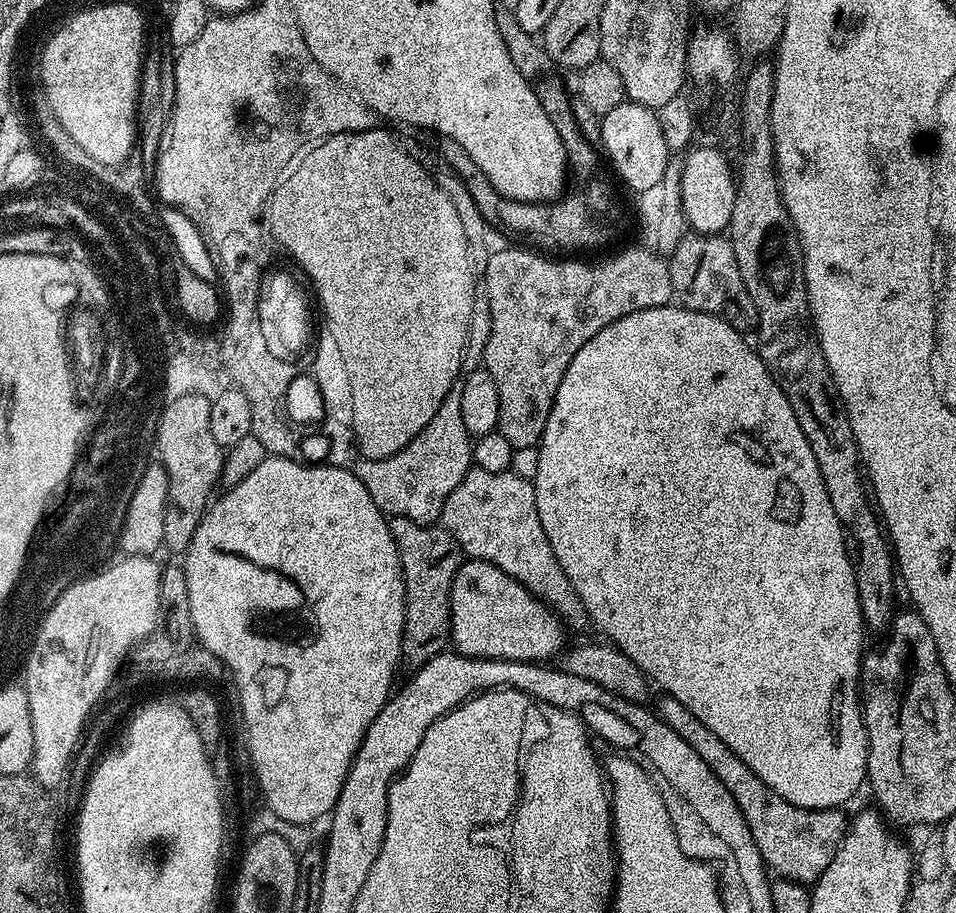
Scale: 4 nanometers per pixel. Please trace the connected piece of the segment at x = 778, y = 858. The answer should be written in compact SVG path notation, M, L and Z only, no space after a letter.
M667 694L659 698L661 700L654 708L660 719L670 726L670 730L679 734L682 742L686 742L686 746L690 746L690 750L694 750L694 754L698 754L698 758L702 758L710 770L714 770L714 778L718 778L718 782L730 790L730 798L734 798L738 810L742 810L742 818L746 818L746 826L765 865L773 873L776 871L777 877L793 880L795 884L815 884L844 841L846 816L844 820L843 811L840 808L799 808L786 802L786 798L770 790L770 786L766 786L766 782L762 782L762 778L758 778L758 774L754 774L754 770L750 770L750 766L746 766L746 762L742 762L742 758L738 758L738 754L734 754L734 750L730 750L730 746L726 746L718 734L714 734L714 730L710 730L710 726L690 714L690 710L686 710L678 698Z

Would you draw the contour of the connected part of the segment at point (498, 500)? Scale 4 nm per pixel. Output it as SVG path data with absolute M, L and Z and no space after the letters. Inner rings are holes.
M473 466L468 469L466 478L462 478L458 486L454 486L450 498L446 498L446 506L442 506L439 523L456 539L456 545L460 547L465 557L485 560L498 566L498 570L510 574L510 578L517 580L531 596L541 600L569 629L580 628L586 624L588 620L586 606L582 598L578 598L574 586L570 586L570 578L566 578L562 566L558 566L558 558L554 558L554 550L550 550L550 538L546 538L542 522L538 522L538 502L533 481L522 478L511 470L491 472Z

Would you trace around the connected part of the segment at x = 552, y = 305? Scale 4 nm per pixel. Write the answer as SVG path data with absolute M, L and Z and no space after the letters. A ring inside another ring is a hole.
M643 246L624 248L593 264L580 260L584 258L553 258L528 248L498 249L484 268L484 280L482 276L482 292L490 302L490 338L482 367L494 378L494 386L498 386L498 430L514 450L539 445L558 386L562 386L562 378L570 362L574 362L574 354L578 354L598 330L610 326L610 322L618 322L618 318L626 318L626 314L665 307L674 296L669 261L661 253Z

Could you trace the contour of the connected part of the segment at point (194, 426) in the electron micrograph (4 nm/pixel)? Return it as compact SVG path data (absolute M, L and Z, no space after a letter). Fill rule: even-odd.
M198 393L186 394L165 403L156 427L154 452L168 475L168 505L162 522L163 547L172 552L187 553L190 542L213 499L216 483L224 474L225 449L214 442L210 431L211 399Z

